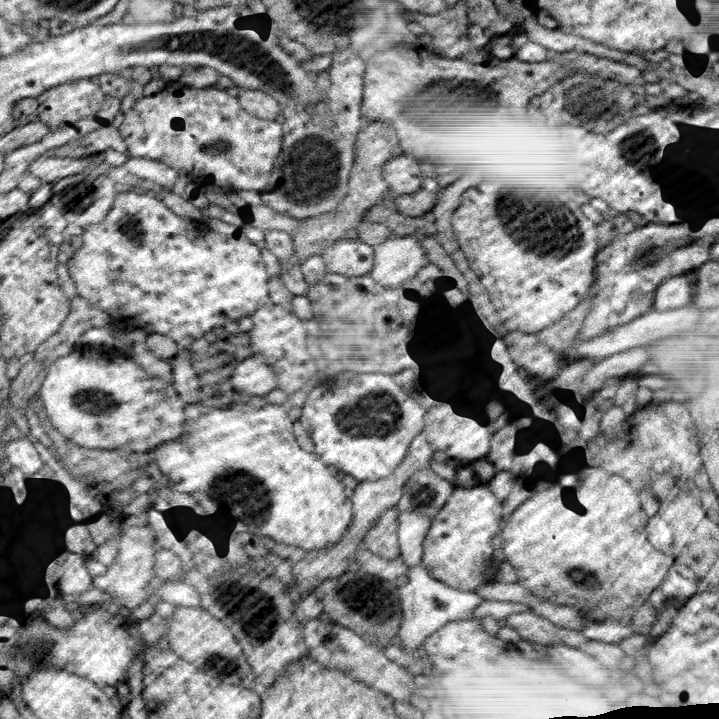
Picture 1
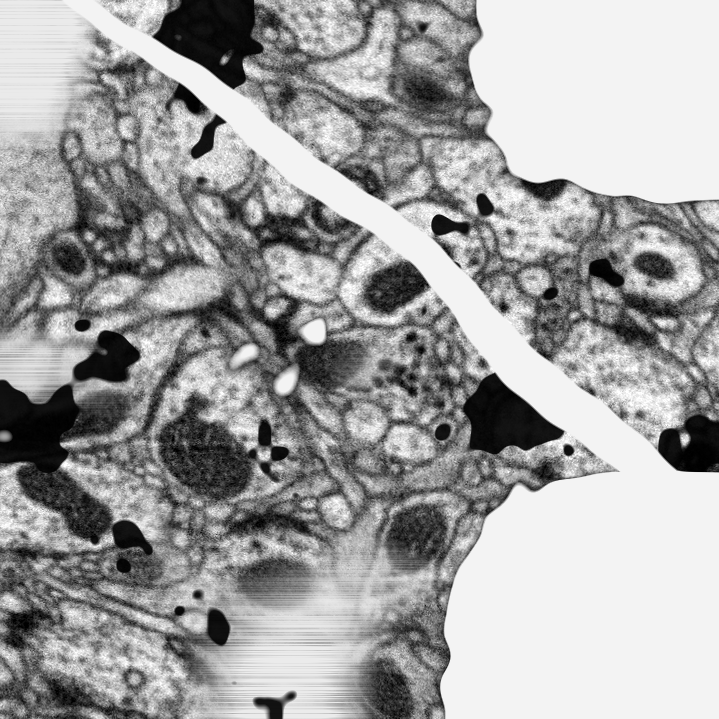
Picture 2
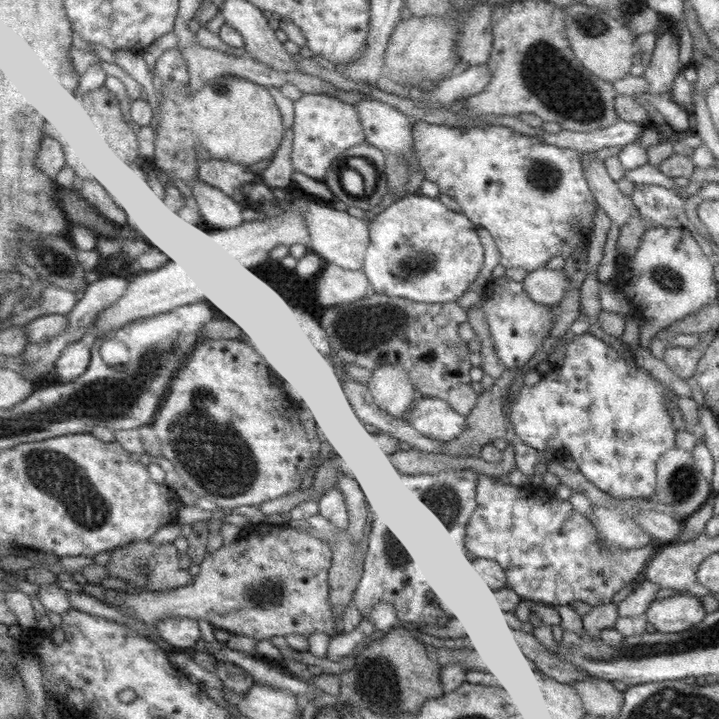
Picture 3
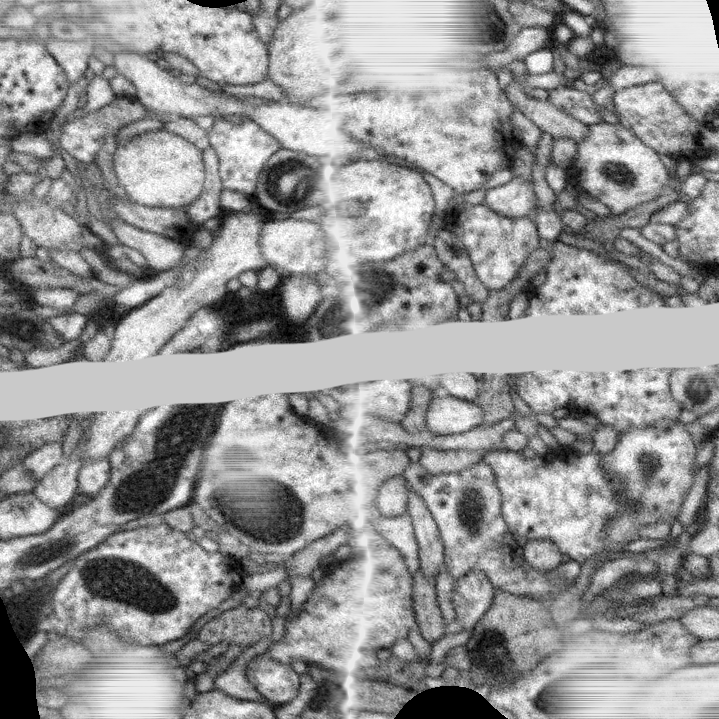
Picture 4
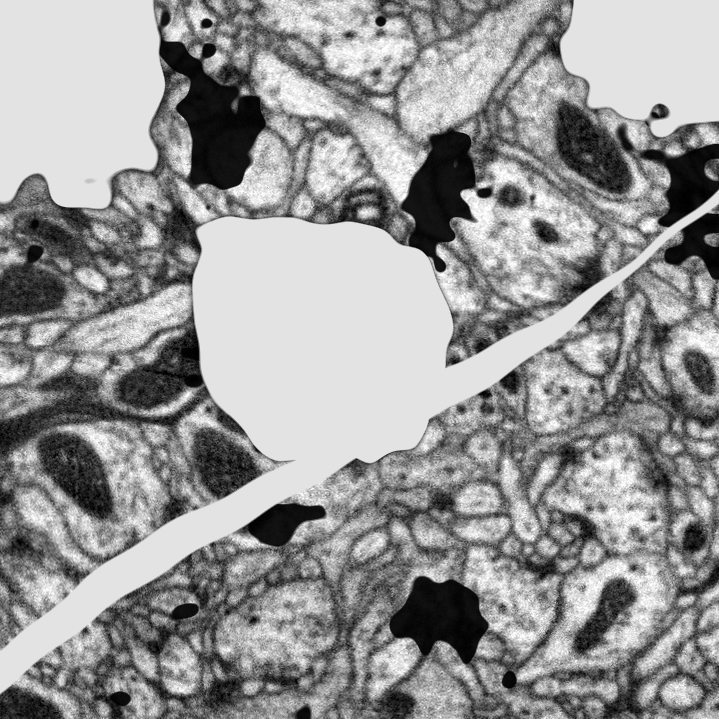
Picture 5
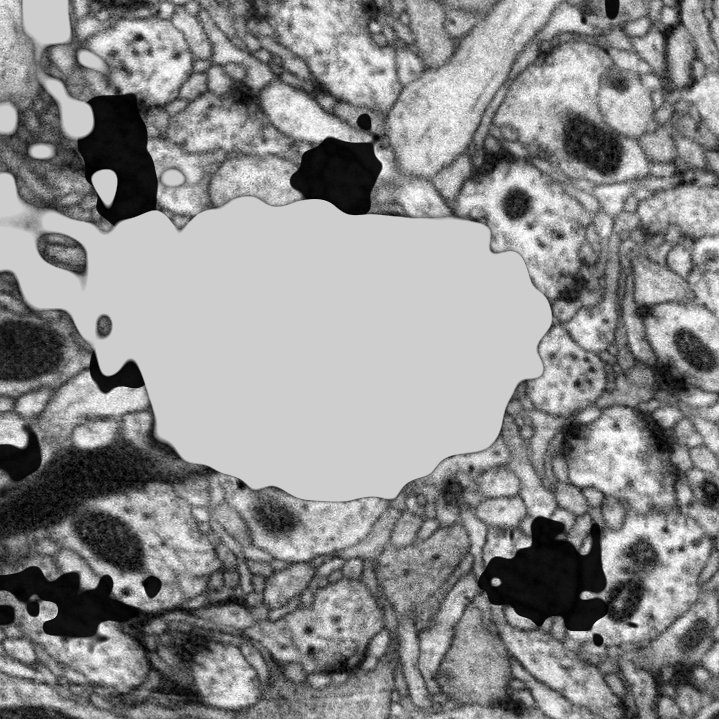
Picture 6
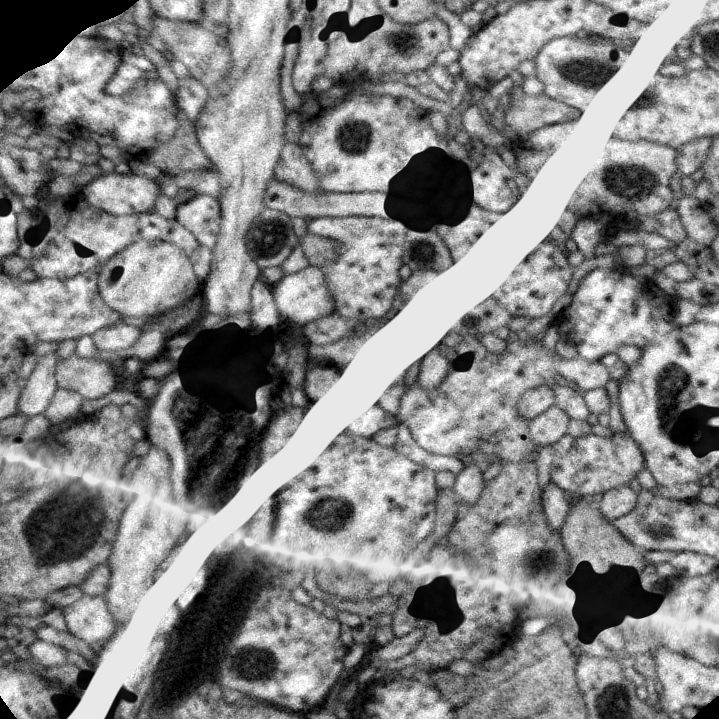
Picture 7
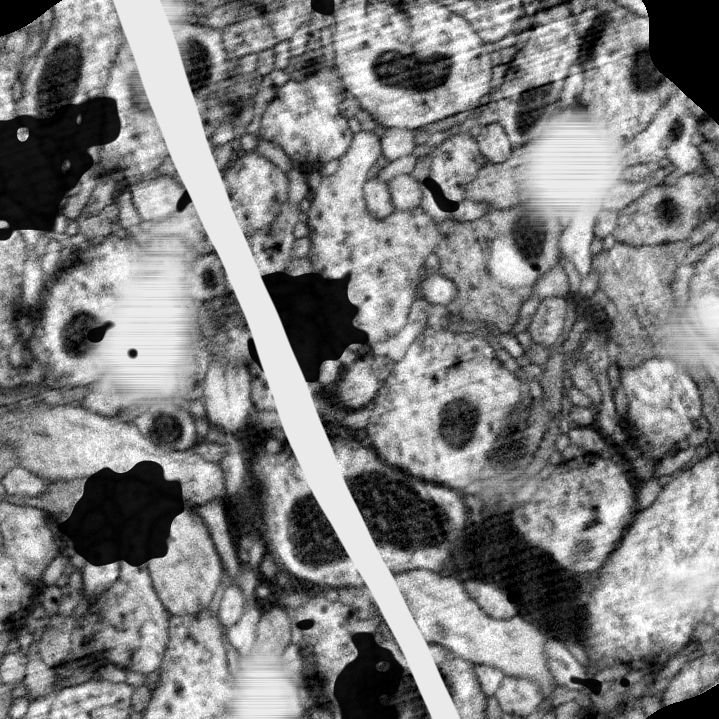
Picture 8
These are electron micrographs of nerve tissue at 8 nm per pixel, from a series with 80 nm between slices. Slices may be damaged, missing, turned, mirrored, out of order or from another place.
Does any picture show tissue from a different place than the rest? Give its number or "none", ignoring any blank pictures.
none

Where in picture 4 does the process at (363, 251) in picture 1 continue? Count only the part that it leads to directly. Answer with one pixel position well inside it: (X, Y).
(451, 415)

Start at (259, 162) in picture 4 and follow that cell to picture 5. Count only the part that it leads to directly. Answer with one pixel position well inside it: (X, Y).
(333, 165)

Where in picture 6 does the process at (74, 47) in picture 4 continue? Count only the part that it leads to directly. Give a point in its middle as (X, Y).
(194, 33)

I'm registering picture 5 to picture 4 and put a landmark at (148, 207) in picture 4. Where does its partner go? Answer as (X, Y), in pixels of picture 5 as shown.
(227, 196)

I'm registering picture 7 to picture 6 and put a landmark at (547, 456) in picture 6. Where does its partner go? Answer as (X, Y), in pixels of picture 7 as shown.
(552, 356)

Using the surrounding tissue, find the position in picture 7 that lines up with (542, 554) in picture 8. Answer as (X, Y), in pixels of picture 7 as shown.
(242, 626)

